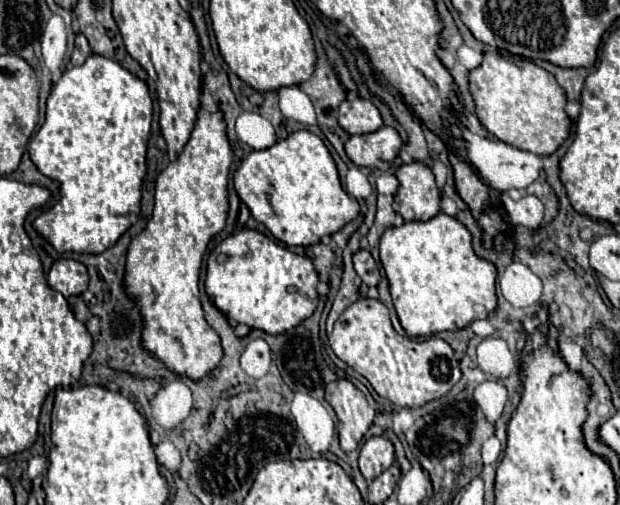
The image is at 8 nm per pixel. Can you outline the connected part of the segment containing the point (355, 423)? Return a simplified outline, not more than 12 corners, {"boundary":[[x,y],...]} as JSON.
{"boundary":[[349,381],[325,387],[339,419],[343,451],[355,451],[375,419],[375,409]]}

